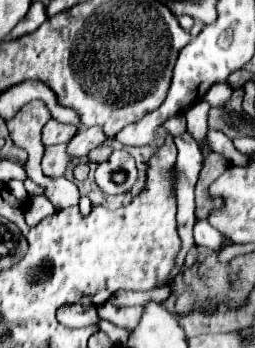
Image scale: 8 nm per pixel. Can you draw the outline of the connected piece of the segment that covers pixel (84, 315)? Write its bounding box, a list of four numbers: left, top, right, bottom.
[56,304,100,328]

